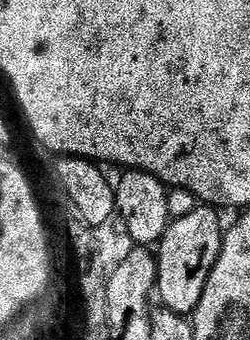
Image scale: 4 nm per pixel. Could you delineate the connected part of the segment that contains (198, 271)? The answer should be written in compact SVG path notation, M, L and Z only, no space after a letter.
M200 206L189 215L174 219L158 243L157 294L161 296L160 303L175 314L192 315L205 292L205 284L223 246L223 223L218 214L216 207Z

